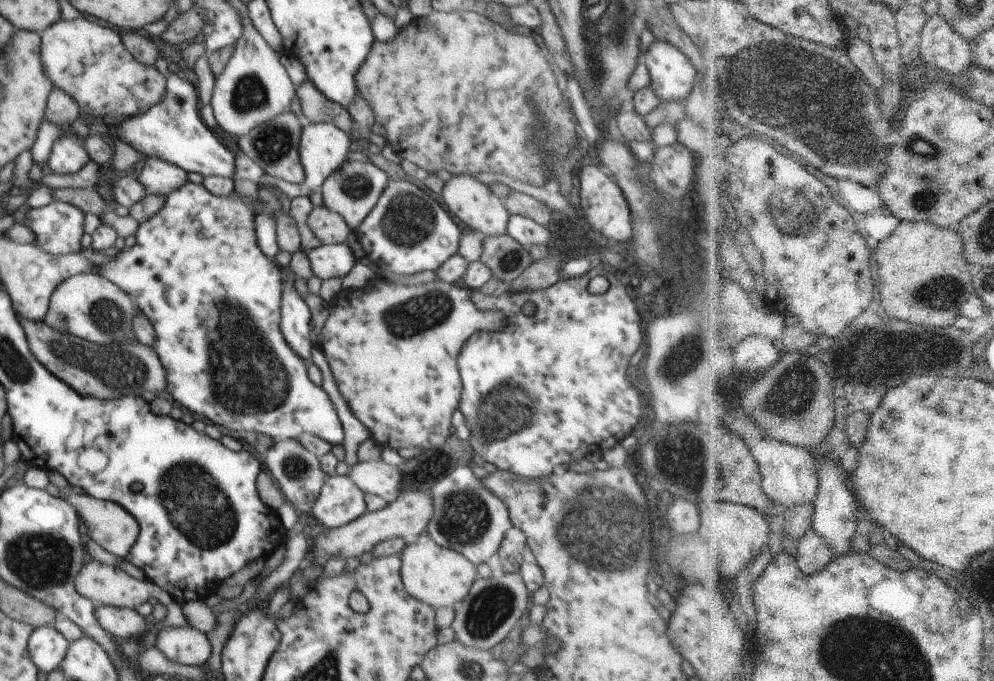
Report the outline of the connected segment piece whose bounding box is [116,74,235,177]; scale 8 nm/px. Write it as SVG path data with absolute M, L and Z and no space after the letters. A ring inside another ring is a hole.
M178 75L168 76L163 99L152 105L148 112L136 115L136 118L124 120L116 126L116 136L126 142L129 148L174 164L182 170L198 172L203 177L214 175L232 177L234 172L234 156L224 147L211 129L200 118L200 100L198 90L187 79Z

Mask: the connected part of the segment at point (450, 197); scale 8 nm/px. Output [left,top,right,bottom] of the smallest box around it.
[440,175,511,237]

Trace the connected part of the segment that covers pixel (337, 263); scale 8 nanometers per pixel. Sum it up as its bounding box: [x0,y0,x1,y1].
[307,244,356,280]

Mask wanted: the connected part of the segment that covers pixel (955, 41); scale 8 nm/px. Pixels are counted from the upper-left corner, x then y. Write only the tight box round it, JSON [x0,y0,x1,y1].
[921,14,972,75]

